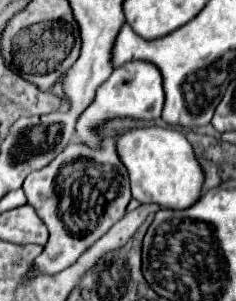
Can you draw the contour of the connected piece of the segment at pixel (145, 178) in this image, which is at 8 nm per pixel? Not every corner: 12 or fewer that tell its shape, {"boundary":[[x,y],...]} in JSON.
{"boundary":[[128,130],[116,144],[140,204],[186,210],[204,172],[180,130]]}

